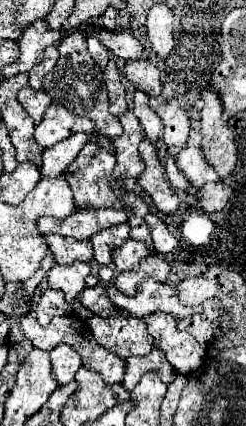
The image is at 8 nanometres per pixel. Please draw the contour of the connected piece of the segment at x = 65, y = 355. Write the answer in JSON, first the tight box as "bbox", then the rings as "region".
{"bbox":[50,345,82,385],"region":[[[58,345],[50,351],[50,359],[52,359],[52,367],[54,367],[54,379],[60,385],[66,385],[74,379],[76,371],[82,367],[82,357],[78,353],[74,353],[74,349],[70,345]]]}

